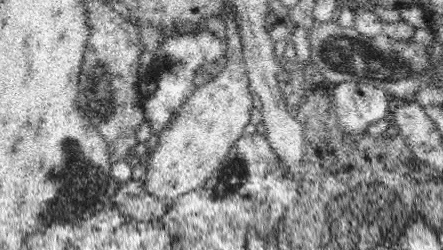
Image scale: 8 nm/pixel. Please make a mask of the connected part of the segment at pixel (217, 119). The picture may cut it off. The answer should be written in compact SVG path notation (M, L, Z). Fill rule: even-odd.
M235 56L213 80L197 87L191 96L178 108L173 120L158 134L157 144L149 154L147 160L147 174L145 174L145 189L149 195L157 200L175 201L177 198L202 188L215 168L225 161L231 152L234 142L243 136L243 130L249 124L253 105L253 90L250 87L246 66L241 62L241 56Z

